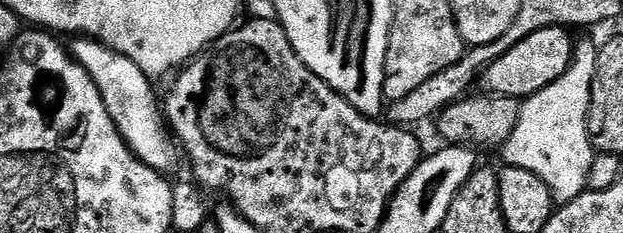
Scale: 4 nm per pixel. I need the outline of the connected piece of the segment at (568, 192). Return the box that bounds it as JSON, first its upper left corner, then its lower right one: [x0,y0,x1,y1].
[503,41,598,204]

